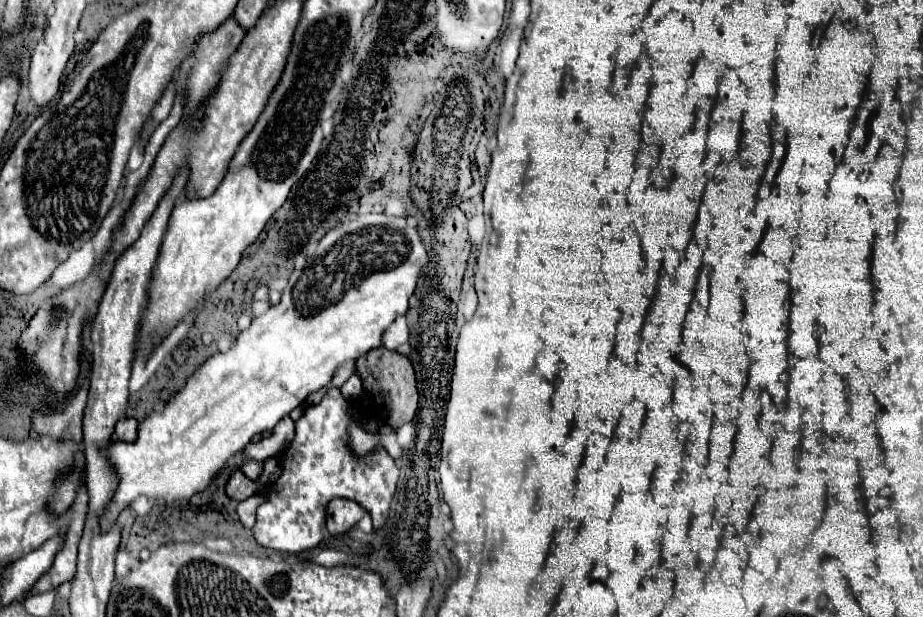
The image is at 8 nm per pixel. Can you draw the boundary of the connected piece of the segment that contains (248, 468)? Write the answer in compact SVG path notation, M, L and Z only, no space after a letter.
M247 461L241 465L241 471L251 479L251 481L259 481L261 473L263 473L263 463L261 461Z

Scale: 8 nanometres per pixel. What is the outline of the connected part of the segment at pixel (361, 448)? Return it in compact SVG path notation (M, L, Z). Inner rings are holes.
M357 425L351 427L351 447L355 453L359 455L365 455L367 451L371 451L375 445L379 443L379 435L367 435L363 433L363 429L359 429Z

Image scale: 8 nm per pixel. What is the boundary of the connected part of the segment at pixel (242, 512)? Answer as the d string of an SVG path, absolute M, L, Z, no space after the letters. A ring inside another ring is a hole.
M257 493L257 495L245 499L245 501L241 501L241 503L237 505L237 515L239 515L239 521L241 521L243 527L251 529L251 527L255 525L255 511L257 511L257 507L259 507L261 503L263 503L263 495Z

